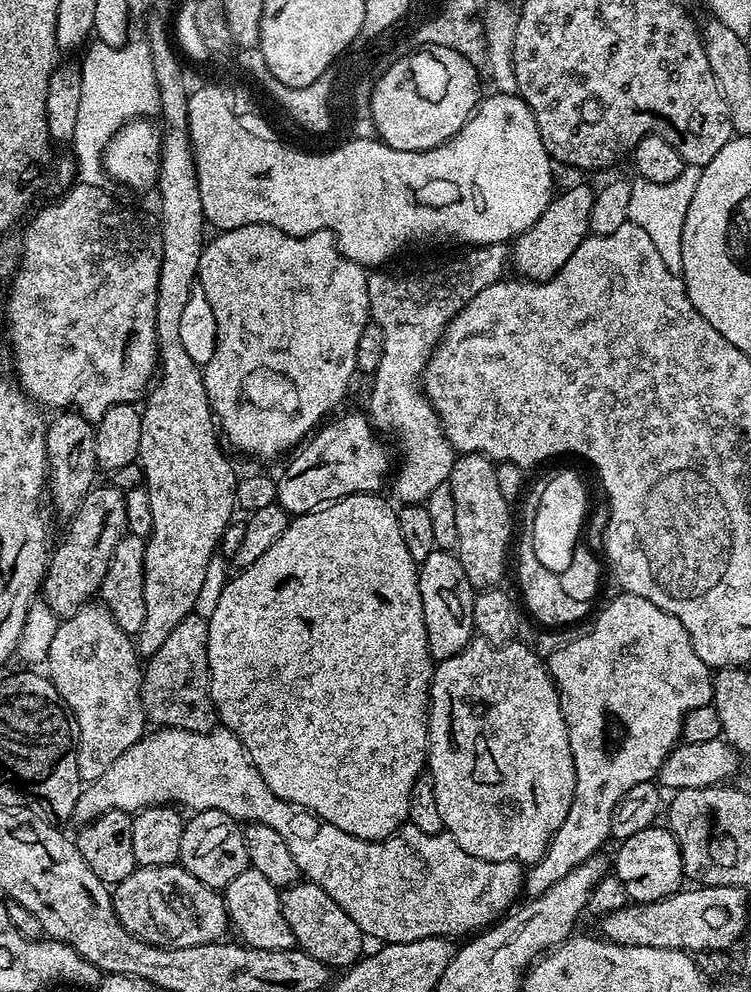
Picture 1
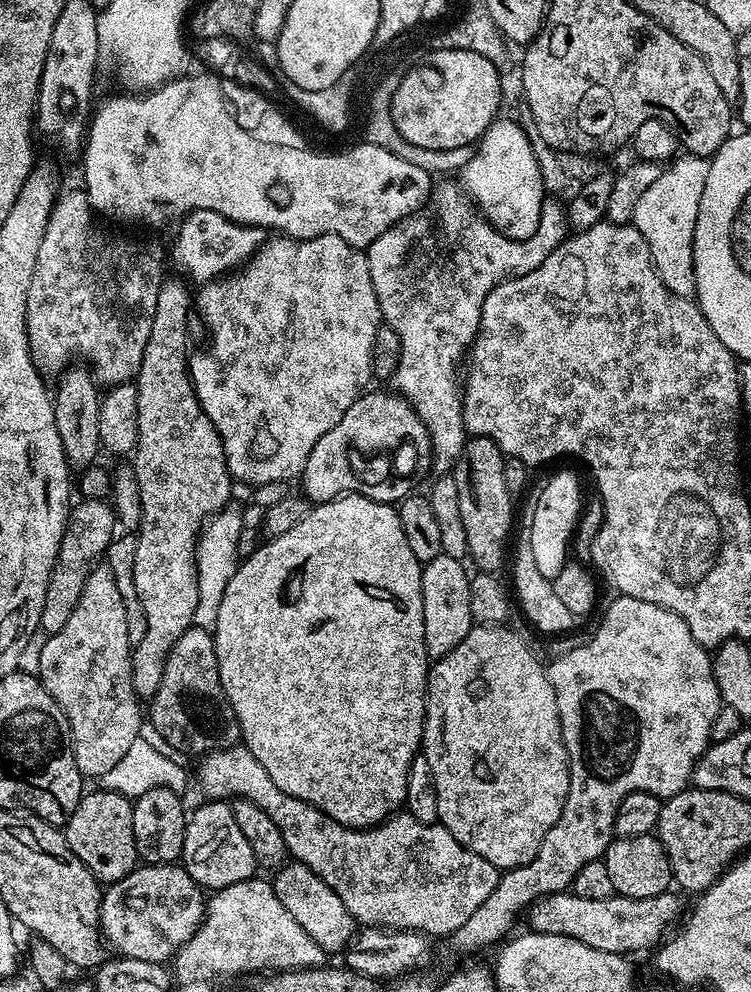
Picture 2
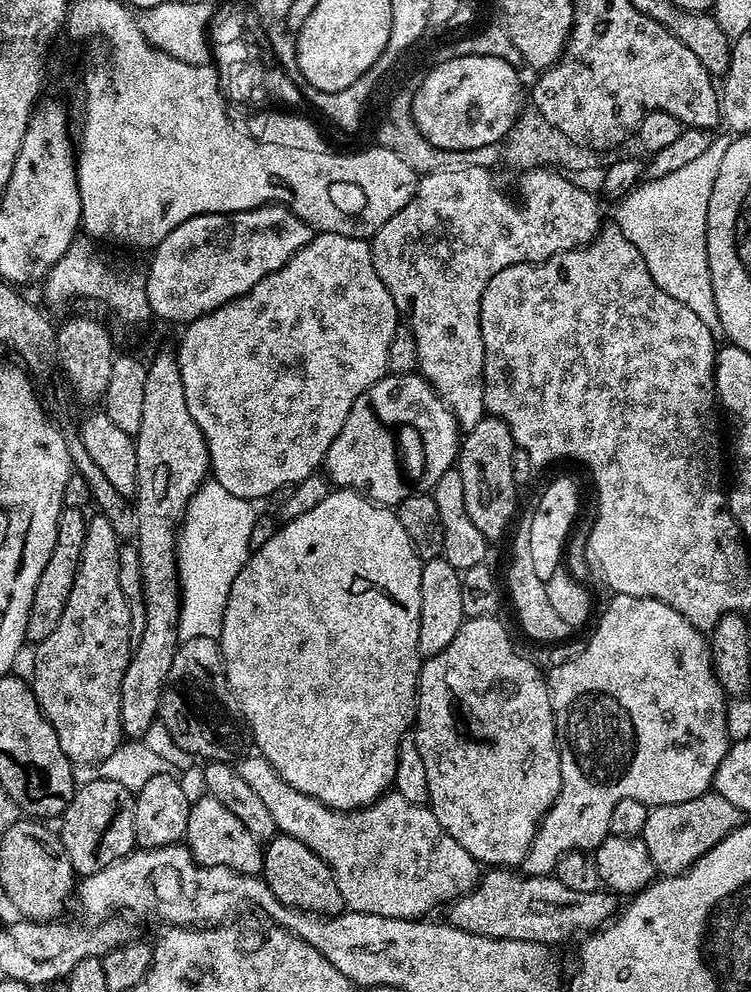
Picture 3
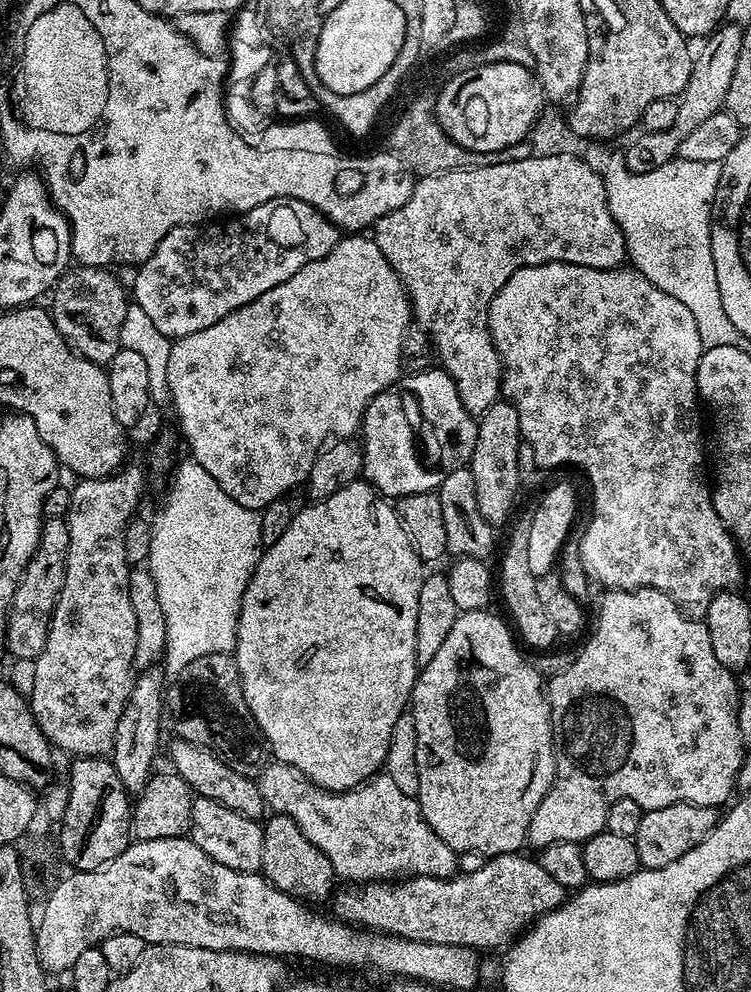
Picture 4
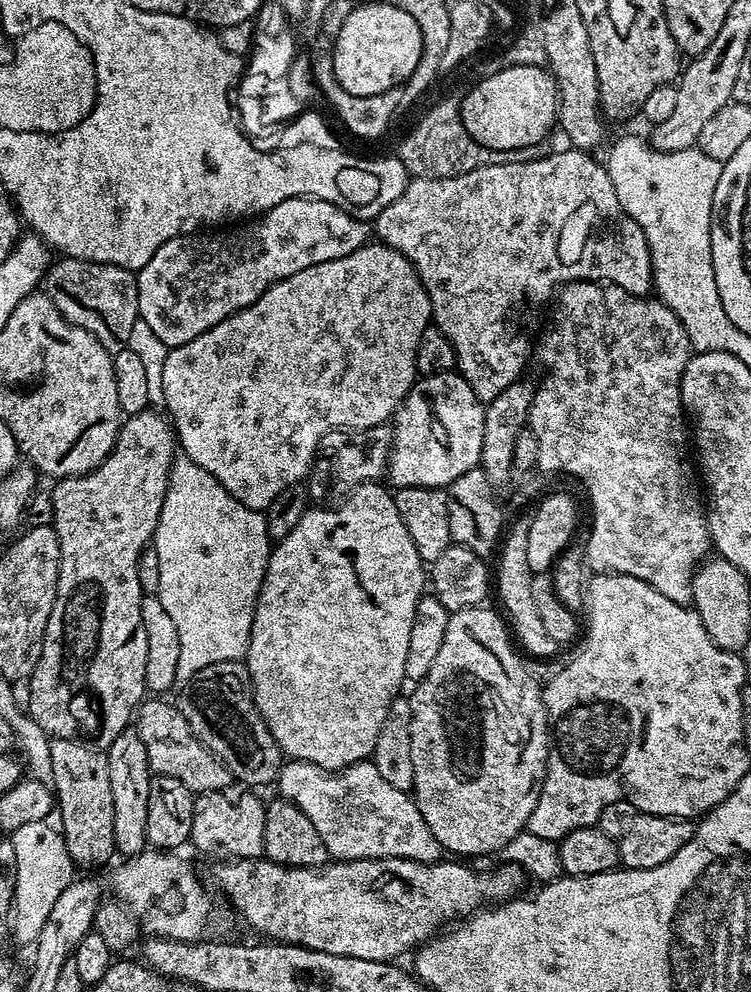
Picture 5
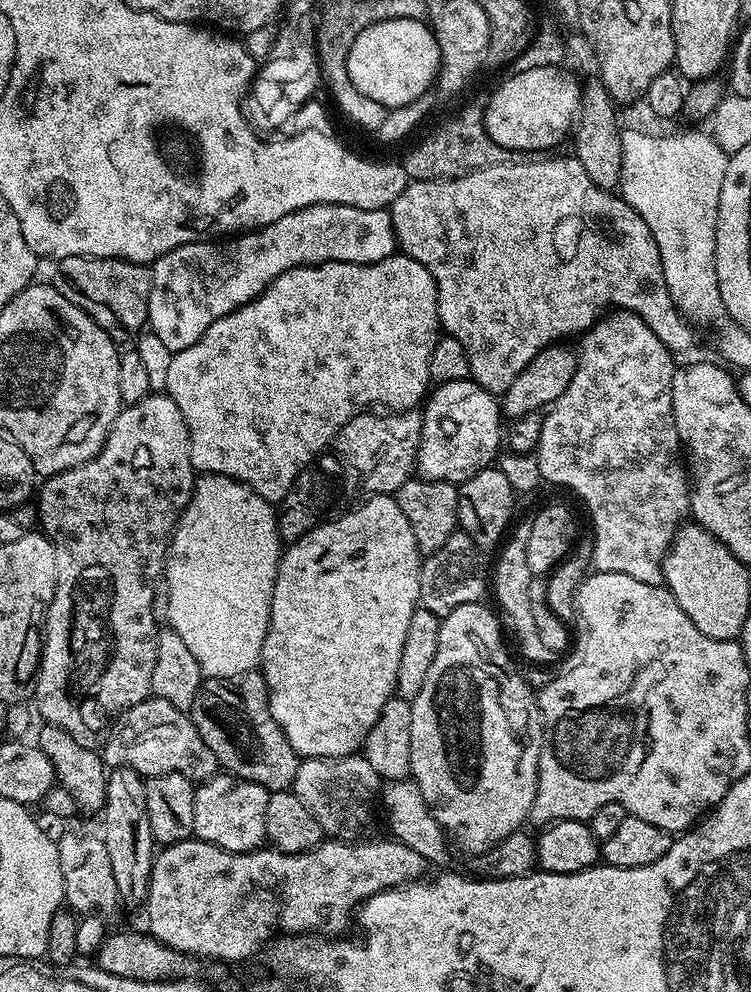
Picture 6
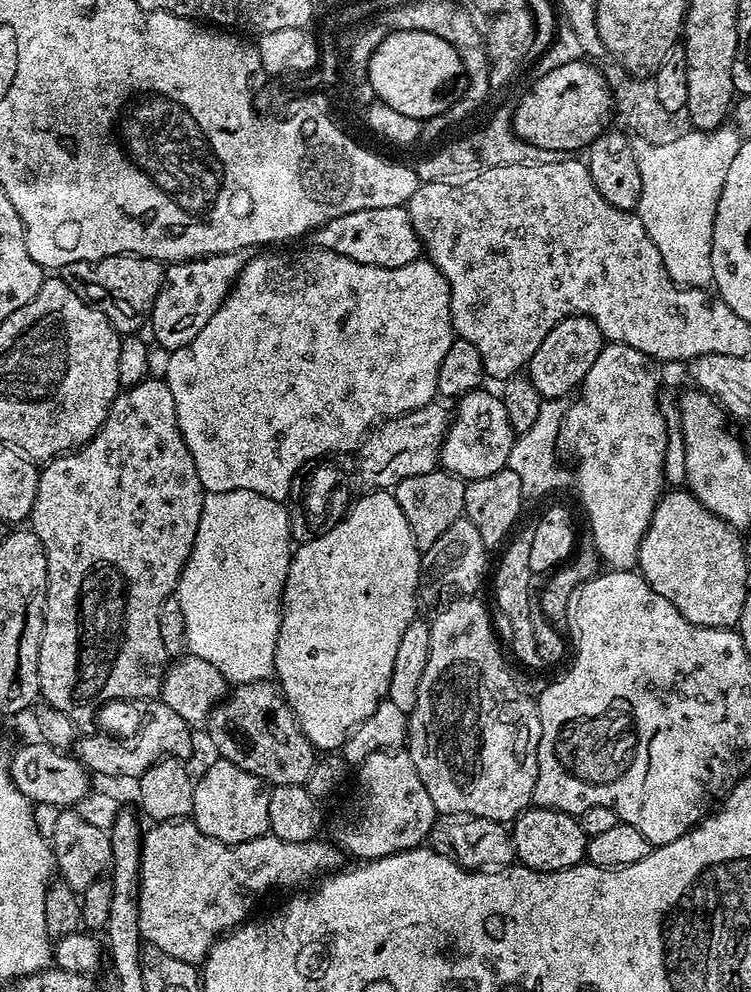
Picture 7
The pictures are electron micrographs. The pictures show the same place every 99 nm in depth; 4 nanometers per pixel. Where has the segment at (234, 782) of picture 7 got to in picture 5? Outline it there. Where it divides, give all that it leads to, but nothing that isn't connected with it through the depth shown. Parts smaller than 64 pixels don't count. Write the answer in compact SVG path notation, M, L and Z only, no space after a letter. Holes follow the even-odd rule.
M236 790L202 792L193 799L191 847L200 852L221 852L221 857L237 860L259 860L264 856L265 801L251 796L251 791Z

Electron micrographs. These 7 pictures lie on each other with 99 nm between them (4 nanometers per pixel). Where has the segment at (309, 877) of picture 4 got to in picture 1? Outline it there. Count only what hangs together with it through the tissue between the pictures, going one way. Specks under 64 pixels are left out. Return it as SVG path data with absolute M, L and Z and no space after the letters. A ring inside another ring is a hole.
M297 882L283 889L280 894L282 914L294 934L300 951L310 954L310 958L318 958L318 962L333 970L347 970L365 955L366 937L363 930L322 890L322 886L307 882Z

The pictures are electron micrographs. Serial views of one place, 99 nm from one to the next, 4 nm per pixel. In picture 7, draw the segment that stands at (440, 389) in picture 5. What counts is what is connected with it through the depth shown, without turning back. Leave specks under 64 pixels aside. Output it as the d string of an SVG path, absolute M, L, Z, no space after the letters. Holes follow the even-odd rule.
M477 390L467 392L455 401L456 412L451 413L448 433L440 448L439 467L467 482L478 478L490 478L498 470L508 467L508 455L514 439L510 418L506 418L506 406L499 395Z

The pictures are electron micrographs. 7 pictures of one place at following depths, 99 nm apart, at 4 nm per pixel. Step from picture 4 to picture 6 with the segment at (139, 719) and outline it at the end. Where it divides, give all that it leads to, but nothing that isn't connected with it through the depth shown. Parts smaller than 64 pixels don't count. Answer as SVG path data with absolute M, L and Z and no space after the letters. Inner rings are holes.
M114 768L108 773L106 798L102 809L104 832L102 839L106 854L110 854L110 867L118 885L121 905L136 908L148 898L148 883L154 859L154 841L150 830L150 814L146 814L146 780L132 768Z

